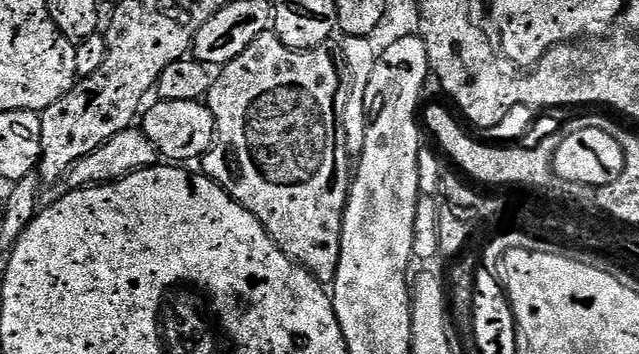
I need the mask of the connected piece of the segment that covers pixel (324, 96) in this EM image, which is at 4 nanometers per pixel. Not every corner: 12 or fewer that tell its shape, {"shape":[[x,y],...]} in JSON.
{"shape":[[263,32],[219,69],[203,175],[336,276],[350,68]]}

